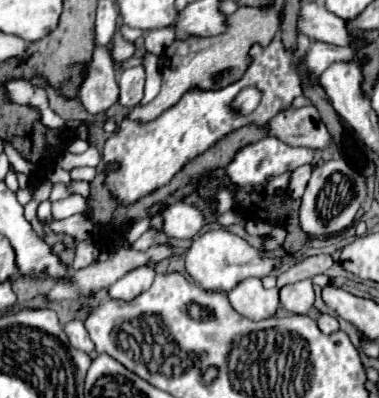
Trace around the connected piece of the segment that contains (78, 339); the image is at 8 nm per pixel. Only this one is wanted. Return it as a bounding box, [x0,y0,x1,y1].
[64,320,94,352]

